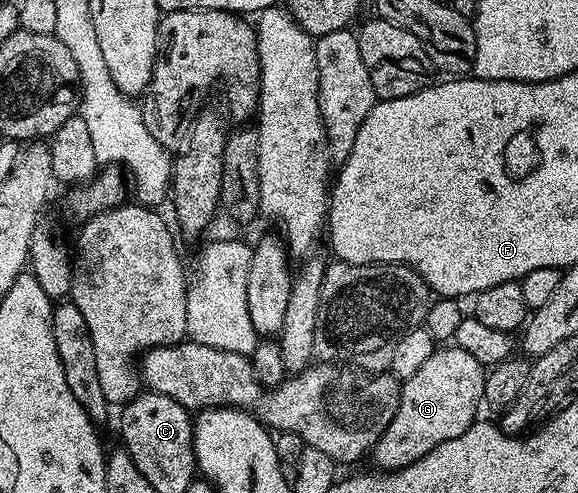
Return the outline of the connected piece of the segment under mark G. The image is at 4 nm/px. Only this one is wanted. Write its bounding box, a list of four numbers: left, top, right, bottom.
[372,345,487,472]

